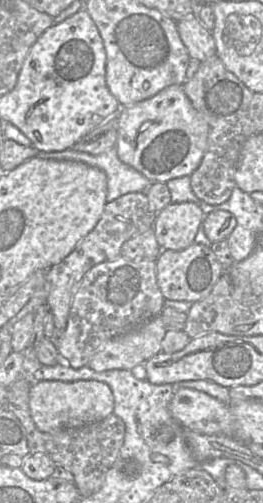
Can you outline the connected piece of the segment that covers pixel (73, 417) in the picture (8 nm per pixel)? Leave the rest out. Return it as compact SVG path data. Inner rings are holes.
M47 380L31 385L29 407L38 430L52 433L62 428L82 426L110 416L113 414L114 397L110 387L98 380L73 382Z

